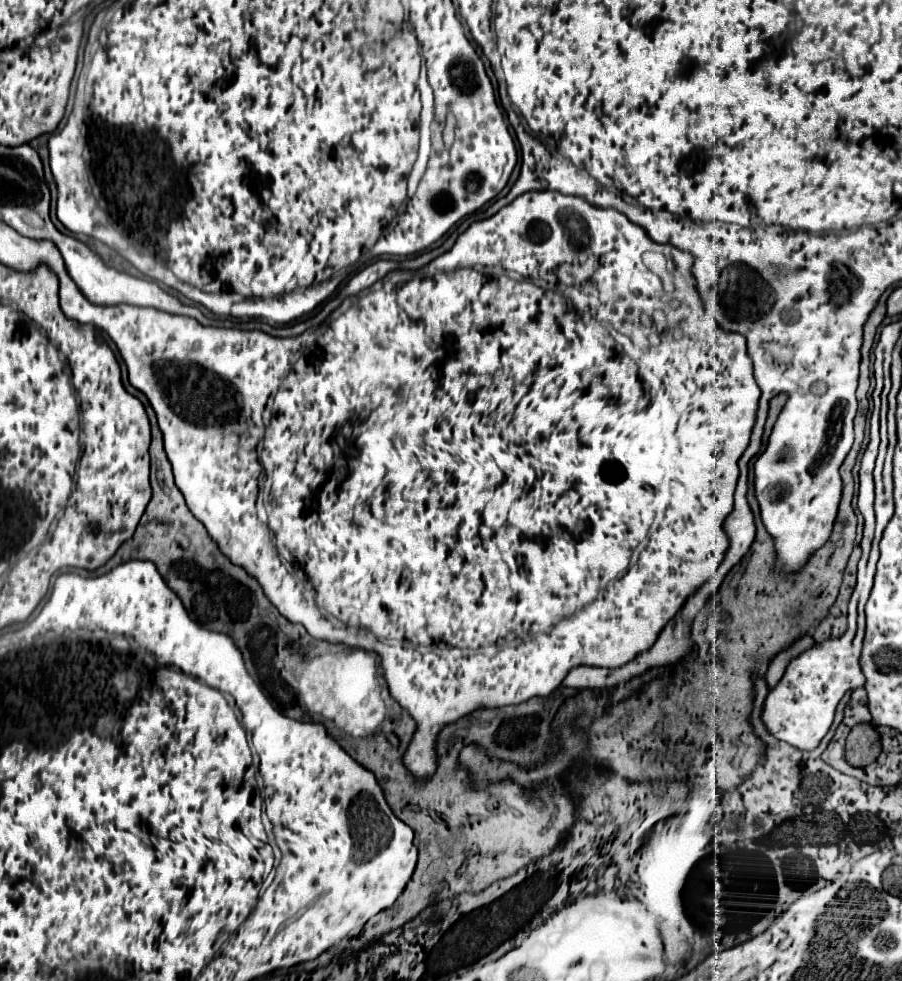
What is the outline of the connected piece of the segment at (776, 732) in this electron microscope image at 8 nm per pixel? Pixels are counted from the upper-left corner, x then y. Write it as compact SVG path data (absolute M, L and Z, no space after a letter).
M857 596L851 598L849 602L849 616L847 616L847 630L839 638L829 638L813 648L805 650L801 656L791 660L787 666L785 676L781 682L767 694L765 704L763 704L763 724L765 728L781 742L791 744L793 748L801 748L803 752L815 750L823 736L829 732L833 718L835 718L835 708L839 700L845 696L847 688L847 662L851 656L851 644L855 638L855 628L857 628Z

